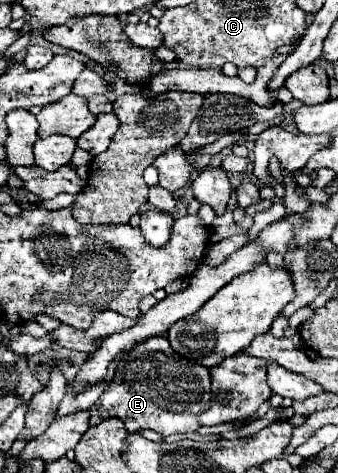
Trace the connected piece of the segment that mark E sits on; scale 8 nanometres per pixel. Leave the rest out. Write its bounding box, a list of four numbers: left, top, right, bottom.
[89,337,209,435]

